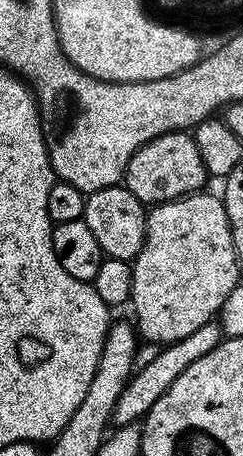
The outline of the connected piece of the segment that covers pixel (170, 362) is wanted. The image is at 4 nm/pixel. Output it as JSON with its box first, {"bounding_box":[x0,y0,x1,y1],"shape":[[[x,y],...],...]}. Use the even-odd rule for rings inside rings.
{"bounding_box":[110,320,223,428],"shape":[[[212,320],[206,322],[201,328],[197,328],[197,332],[164,345],[160,349],[163,351],[156,358],[149,359],[144,366],[142,363],[132,373],[127,387],[123,389],[117,400],[115,410],[111,413],[110,425],[115,428],[129,426],[146,418],[149,408],[153,408],[153,404],[157,404],[157,400],[161,400],[161,396],[165,396],[165,392],[173,384],[173,380],[177,380],[177,376],[181,376],[181,372],[185,372],[185,368],[189,368],[189,364],[197,364],[197,360],[201,360],[201,356],[213,352],[213,348],[217,348],[223,339],[223,330],[218,321]]]}

